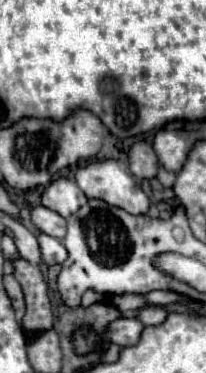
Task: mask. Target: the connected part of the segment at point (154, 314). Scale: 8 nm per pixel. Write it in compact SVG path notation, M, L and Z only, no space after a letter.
M149 305L149 307L141 307L137 319L141 319L141 323L145 325L159 325L163 323L163 319L167 317L165 307L157 307L157 305Z

